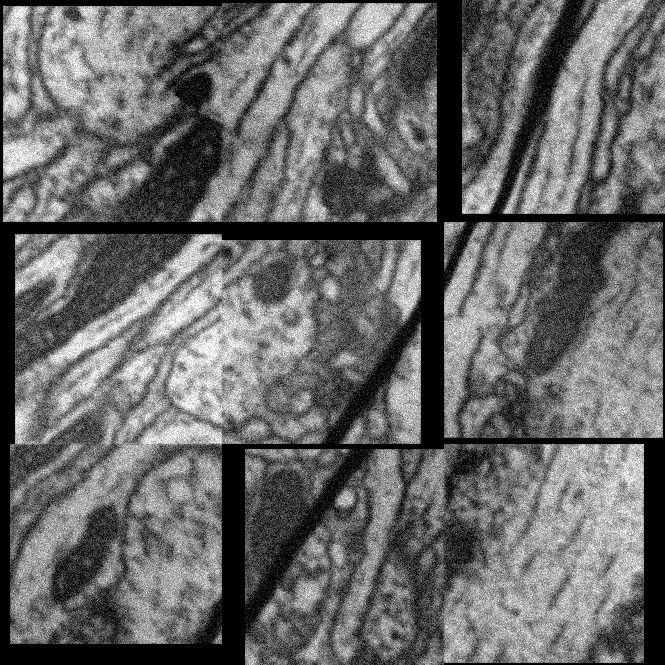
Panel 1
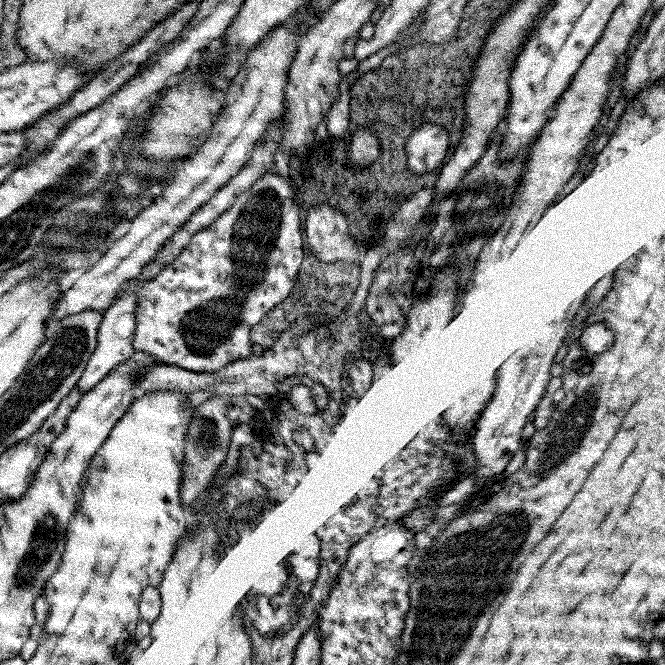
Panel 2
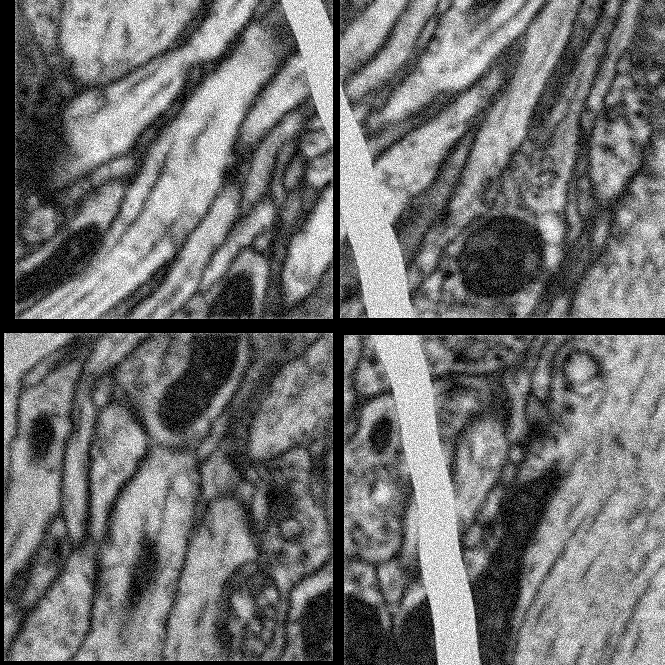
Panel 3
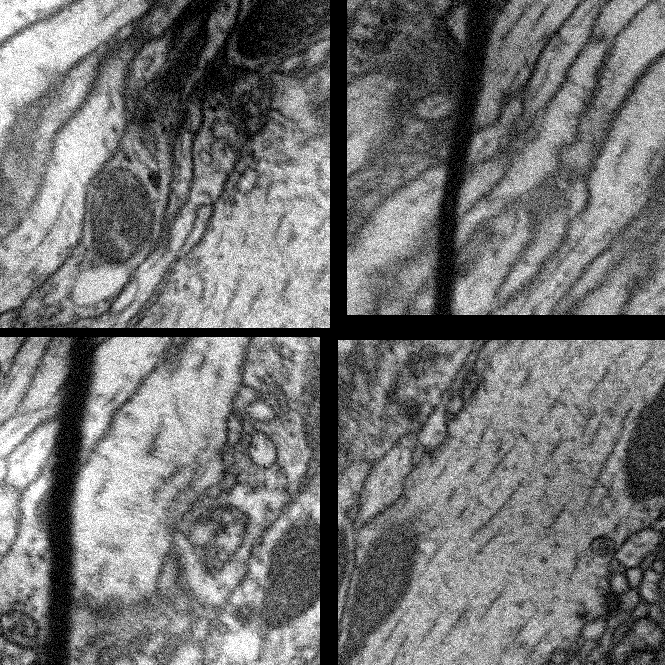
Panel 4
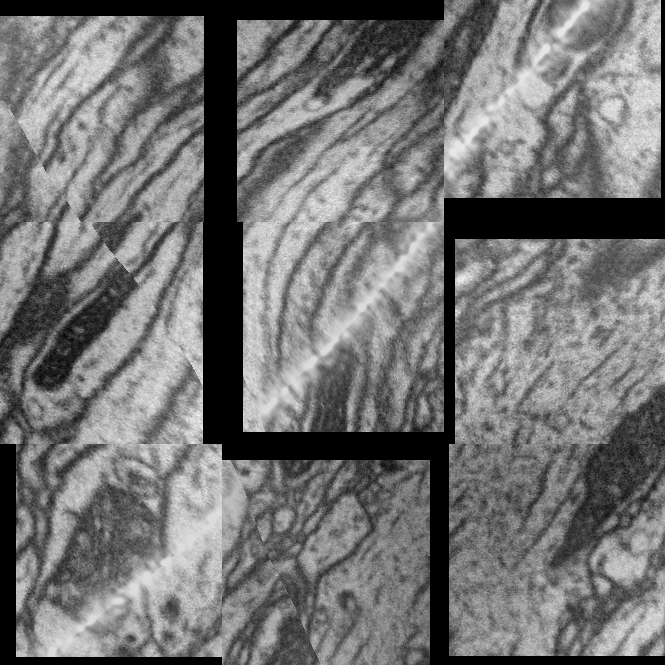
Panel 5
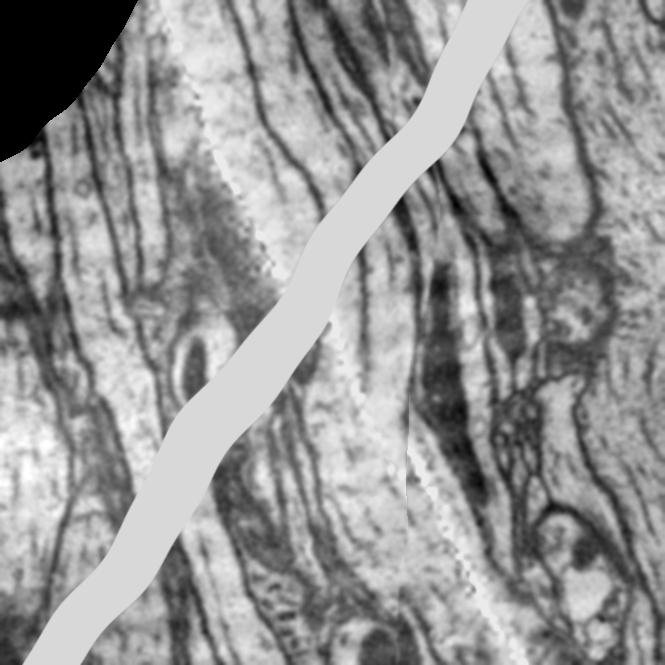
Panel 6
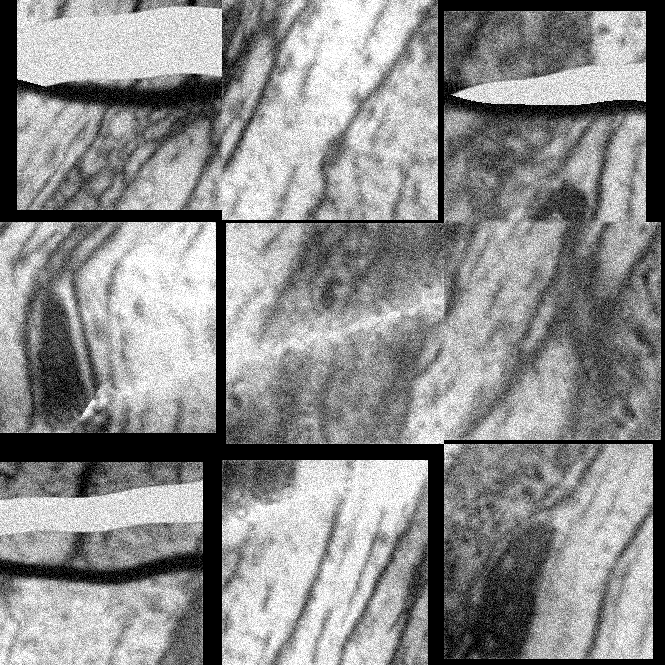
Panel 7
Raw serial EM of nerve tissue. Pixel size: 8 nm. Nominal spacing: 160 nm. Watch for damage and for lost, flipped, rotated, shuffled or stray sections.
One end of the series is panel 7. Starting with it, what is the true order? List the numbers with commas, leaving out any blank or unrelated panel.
7, 6, 5, 4, 3, 2, 1

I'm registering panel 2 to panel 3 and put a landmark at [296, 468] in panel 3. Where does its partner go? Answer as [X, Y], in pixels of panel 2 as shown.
[318, 397]

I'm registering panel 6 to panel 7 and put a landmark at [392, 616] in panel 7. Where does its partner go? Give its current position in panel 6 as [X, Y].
[466, 287]

